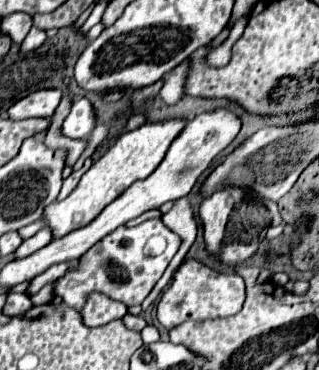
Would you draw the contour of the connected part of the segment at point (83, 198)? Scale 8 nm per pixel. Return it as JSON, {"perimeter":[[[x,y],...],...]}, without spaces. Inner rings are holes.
{"perimeter":[[[167,120],[167,122],[147,122],[137,130],[125,132],[81,178],[77,188],[61,202],[53,202],[45,208],[43,222],[51,228],[53,238],[63,238],[65,234],[93,222],[93,218],[111,204],[121,192],[125,192],[133,182],[147,178],[165,158],[165,152],[173,138],[183,130],[185,120]]]}

